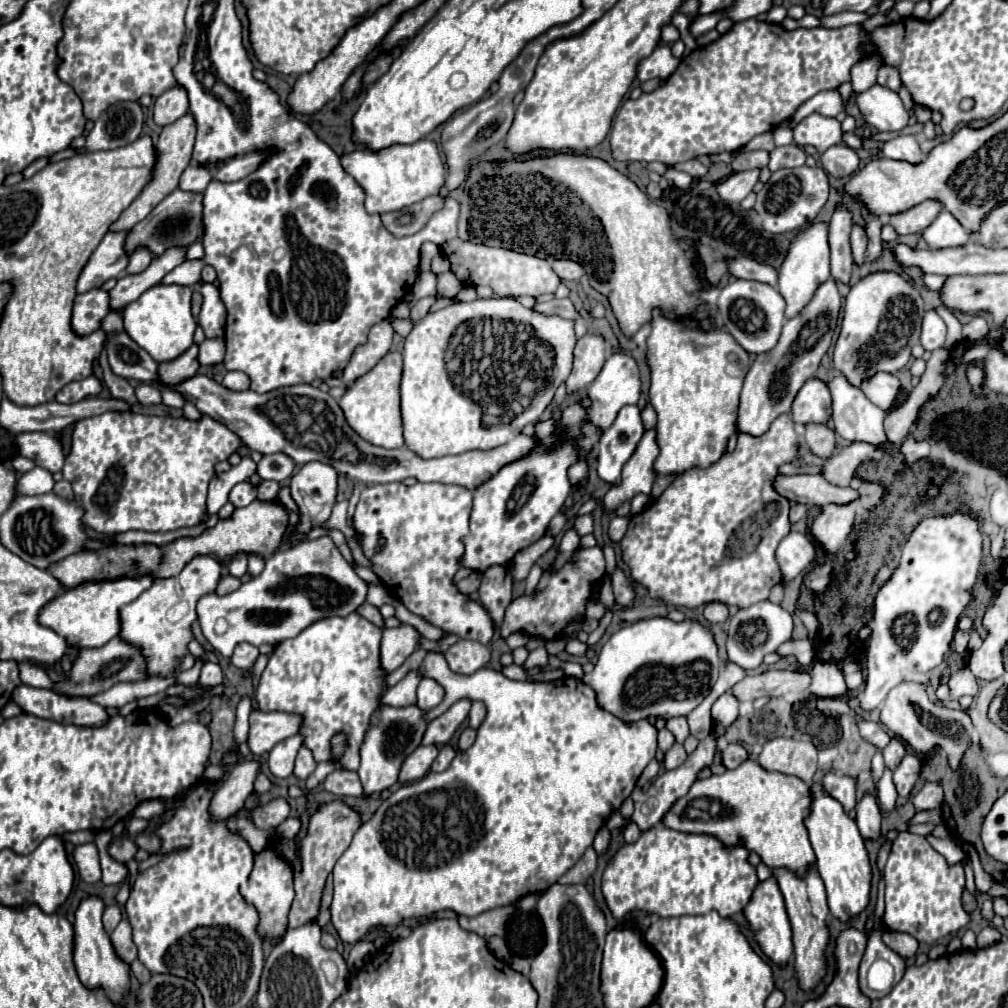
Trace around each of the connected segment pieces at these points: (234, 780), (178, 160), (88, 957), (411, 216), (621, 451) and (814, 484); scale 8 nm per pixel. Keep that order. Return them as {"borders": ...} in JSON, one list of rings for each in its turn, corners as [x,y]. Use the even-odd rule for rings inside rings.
{"borders":[[[[242,762],[232,768],[228,778],[220,782],[210,800],[210,820],[222,822],[244,808],[246,798],[254,792],[252,784],[258,774],[258,762]]],[[[186,112],[186,114],[180,116],[176,122],[172,122],[172,124],[168,124],[168,126],[162,128],[162,132],[160,132],[160,136],[158,136],[158,142],[156,142],[158,162],[156,162],[156,168],[154,168],[152,182],[150,182],[150,184],[140,192],[140,196],[120,214],[120,218],[110,224],[110,232],[130,230],[136,222],[144,220],[158,202],[162,202],[170,192],[174,192],[174,190],[178,188],[178,180],[180,180],[182,172],[186,170],[186,166],[188,166],[190,160],[192,160],[194,136],[196,136],[196,120],[194,120],[192,112]]],[[[94,896],[82,900],[82,904],[78,906],[76,922],[74,922],[74,932],[76,932],[74,964],[76,964],[80,980],[88,988],[100,986],[100,988],[108,990],[110,1000],[114,1004],[118,1004],[130,984],[130,968],[128,968],[128,964],[120,962],[120,958],[116,958],[116,954],[112,954],[112,942],[108,942],[108,934],[104,934],[104,928],[102,928],[102,912],[104,912],[104,902]]],[[[428,196],[422,202],[416,202],[412,206],[396,210],[396,212],[382,214],[380,218],[382,218],[384,228],[390,234],[394,234],[394,236],[410,236],[410,234],[416,234],[418,230],[422,230],[424,224],[428,222],[428,218],[436,210],[440,210],[440,206],[444,206],[444,198]]],[[[624,406],[618,412],[614,424],[600,436],[596,446],[596,462],[598,462],[598,476],[608,484],[620,482],[620,470],[624,462],[636,450],[644,434],[644,426],[640,420],[638,406]]],[[[778,474],[774,478],[774,490],[788,498],[790,502],[800,502],[806,506],[824,506],[824,504],[850,504],[860,498],[860,492],[854,488],[832,486],[824,480],[822,474]]]]}

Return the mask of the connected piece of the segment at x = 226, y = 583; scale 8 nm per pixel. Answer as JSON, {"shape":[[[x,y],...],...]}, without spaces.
{"shape":[[[226,574],[226,576],[222,576],[220,580],[218,580],[218,586],[216,586],[216,594],[228,594],[228,592],[232,592],[232,590],[238,590],[240,588],[240,580],[238,578],[234,578],[234,576],[230,576],[230,574]]]}

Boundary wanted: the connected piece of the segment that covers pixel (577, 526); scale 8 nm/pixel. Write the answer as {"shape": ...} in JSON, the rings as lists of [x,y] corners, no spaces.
{"shape":[[[591,514],[578,516],[575,519],[573,528],[579,534],[580,537],[591,534],[594,529],[593,517]]]}

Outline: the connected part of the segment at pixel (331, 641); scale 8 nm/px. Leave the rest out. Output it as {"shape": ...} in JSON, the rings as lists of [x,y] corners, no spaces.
{"shape":[[[350,614],[348,618],[324,618],[314,622],[306,630],[302,630],[296,638],[284,640],[276,646],[274,654],[268,660],[268,666],[260,678],[258,686],[258,704],[262,712],[286,712],[300,714],[302,724],[298,734],[302,736],[302,744],[314,754],[316,762],[332,762],[332,746],[330,740],[338,732],[346,736],[346,750],[336,760],[346,770],[358,770],[360,764],[360,746],[364,742],[364,734],[370,726],[370,716],[376,708],[382,706],[380,698],[388,690],[386,672],[380,664],[380,638],[382,630],[362,618],[360,614]]]}

